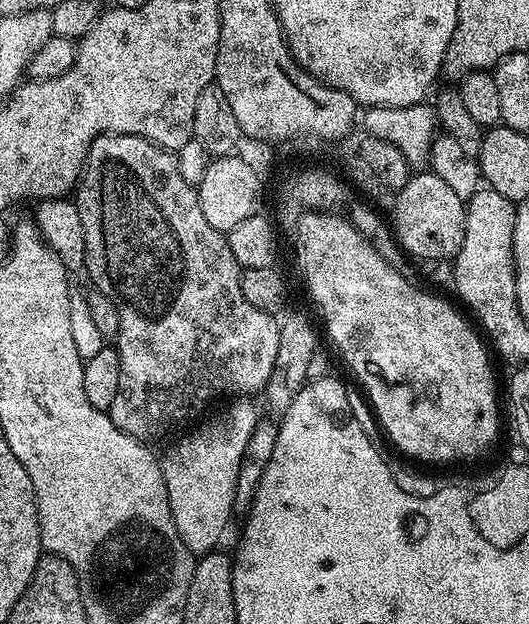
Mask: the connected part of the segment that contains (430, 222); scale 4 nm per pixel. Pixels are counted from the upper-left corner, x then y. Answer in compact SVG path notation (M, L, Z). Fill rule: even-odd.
M431 173L413 174L394 208L394 234L400 247L409 256L417 255L420 261L426 258L451 260L462 249L462 237L466 237L465 206L465 200L455 195L442 177Z

